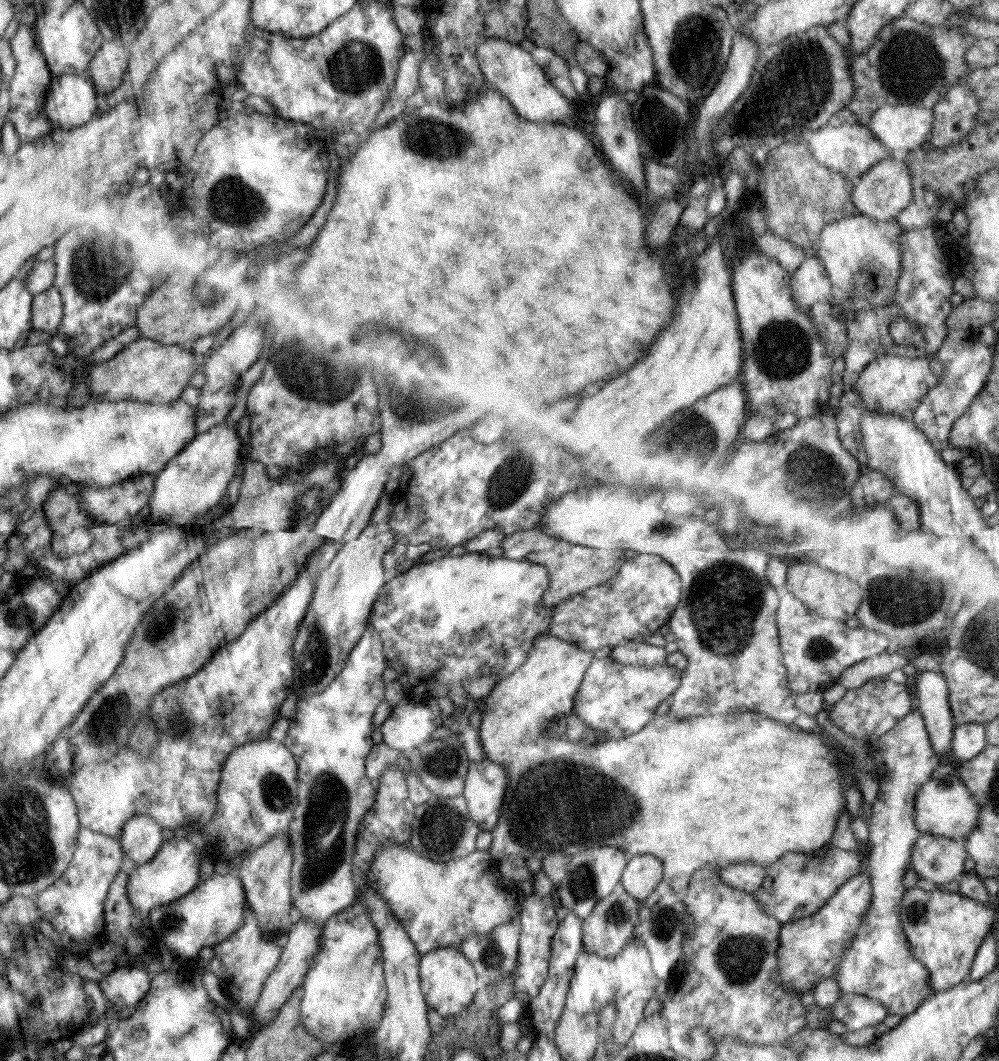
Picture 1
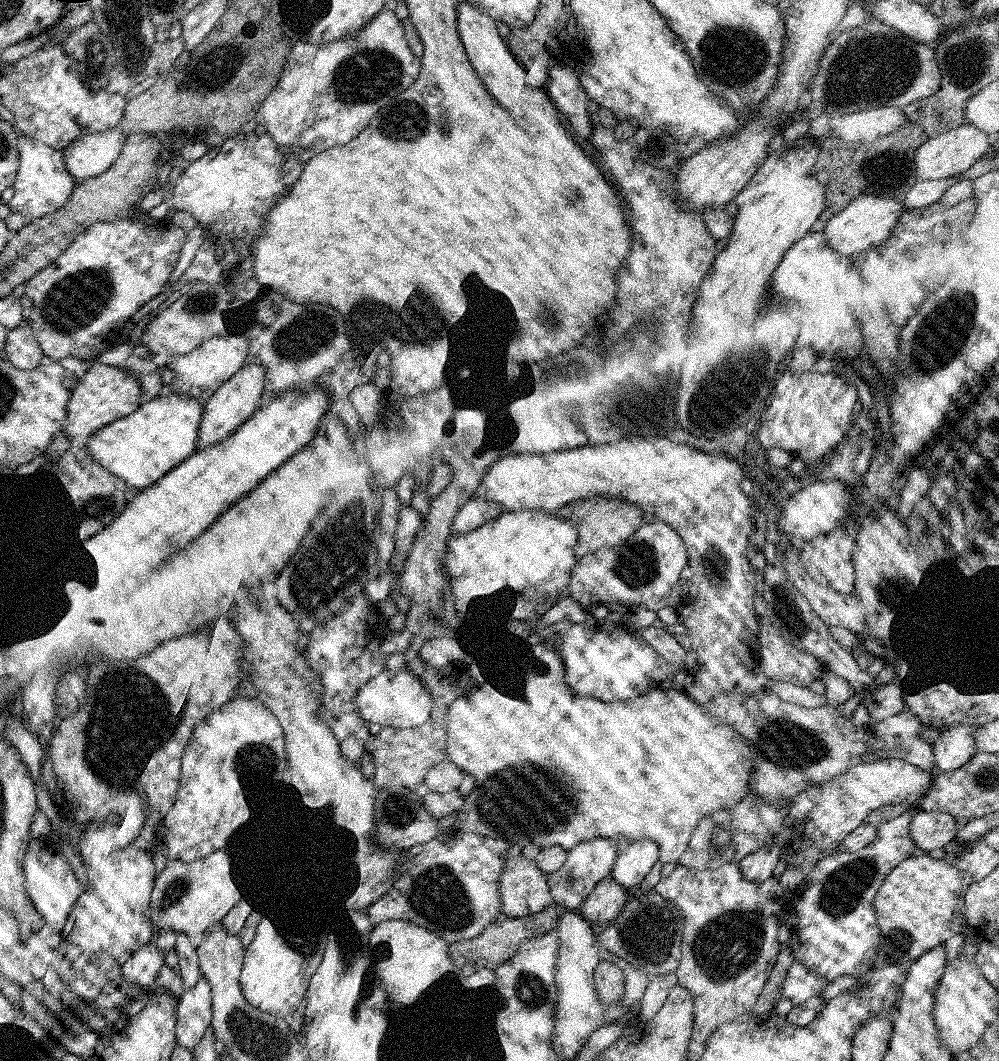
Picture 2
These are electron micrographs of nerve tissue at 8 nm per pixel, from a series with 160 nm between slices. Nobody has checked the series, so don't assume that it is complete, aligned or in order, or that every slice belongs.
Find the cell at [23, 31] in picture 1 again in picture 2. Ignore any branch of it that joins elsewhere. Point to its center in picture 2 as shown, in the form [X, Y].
[44, 187]

